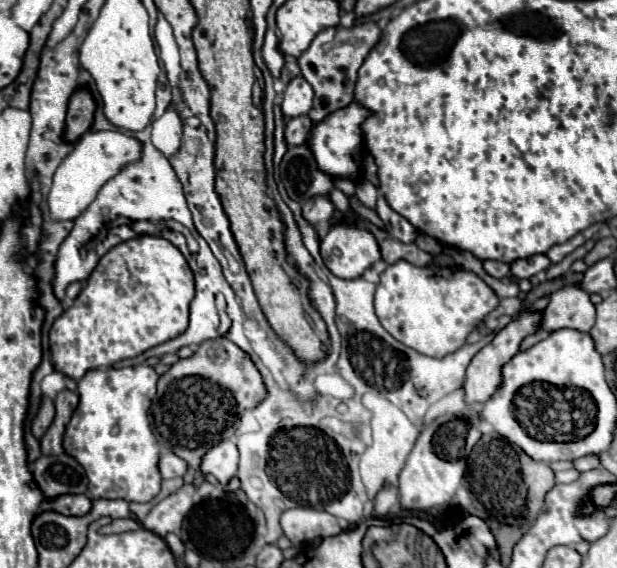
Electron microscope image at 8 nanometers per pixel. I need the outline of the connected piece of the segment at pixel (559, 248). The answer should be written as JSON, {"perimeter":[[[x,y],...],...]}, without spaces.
{"perimeter":[[[577,234],[577,236],[573,236],[571,240],[567,240],[567,242],[563,242],[563,244],[557,244],[557,246],[553,246],[553,248],[549,248],[547,256],[549,256],[551,264],[561,262],[569,252],[573,252],[573,250],[575,250],[577,246],[581,246],[583,242],[585,242],[585,236],[583,236],[583,234]]]}

